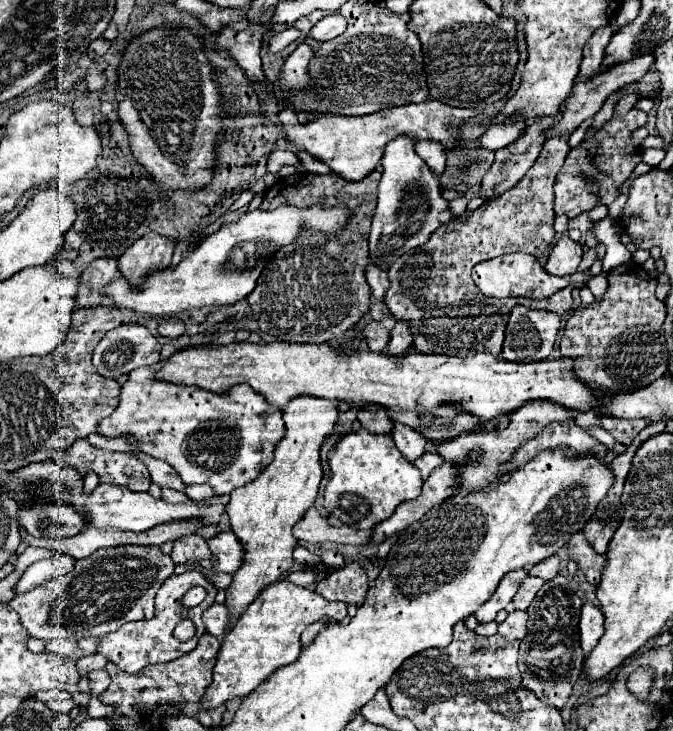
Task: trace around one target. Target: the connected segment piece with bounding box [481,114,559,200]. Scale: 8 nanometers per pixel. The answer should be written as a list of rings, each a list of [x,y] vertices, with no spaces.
[[[559,114],[555,118],[547,116],[539,122],[535,122],[533,126],[527,126],[527,132],[517,142],[495,152],[495,162],[491,164],[491,168],[487,170],[487,174],[481,182],[481,188],[483,188],[481,196],[485,200],[515,186],[527,174],[527,170],[537,160],[541,146],[545,142],[543,132],[547,128],[551,128],[557,118],[559,118]]]

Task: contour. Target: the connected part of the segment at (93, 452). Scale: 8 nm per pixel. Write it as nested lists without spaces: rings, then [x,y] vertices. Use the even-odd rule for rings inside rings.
[[[77,440],[67,452],[61,452],[57,462],[77,468],[81,474],[93,470],[101,482],[121,484],[135,492],[149,490],[149,472],[145,464],[123,452],[109,452],[91,446],[87,440]]]

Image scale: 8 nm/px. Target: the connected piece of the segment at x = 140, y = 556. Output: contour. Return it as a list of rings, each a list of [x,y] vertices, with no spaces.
[[[117,546],[77,560],[75,568],[61,578],[41,584],[11,600],[29,636],[41,640],[93,638],[119,630],[127,622],[155,616],[155,592],[173,574],[173,560],[155,546]]]

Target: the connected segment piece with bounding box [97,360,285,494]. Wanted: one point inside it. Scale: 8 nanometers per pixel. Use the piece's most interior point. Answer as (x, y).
(224, 440)

